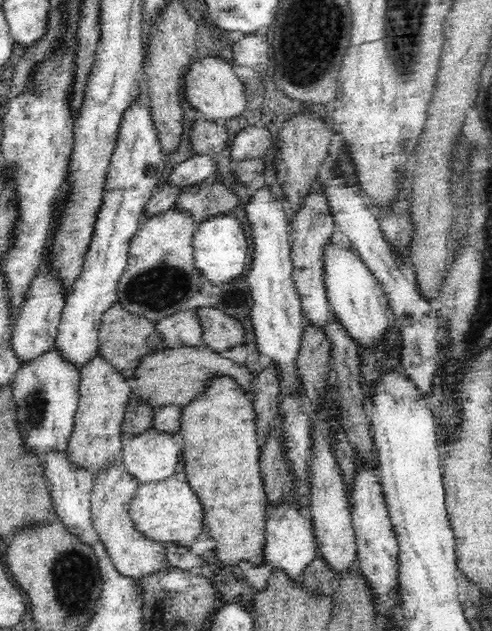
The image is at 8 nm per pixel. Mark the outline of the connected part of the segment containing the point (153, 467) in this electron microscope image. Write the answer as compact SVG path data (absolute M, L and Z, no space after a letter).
M146 428L141 434L123 438L123 452L121 458L127 466L128 472L142 482L156 482L172 476L176 472L178 460L183 455L184 435L181 429L176 432L162 432L155 428Z

